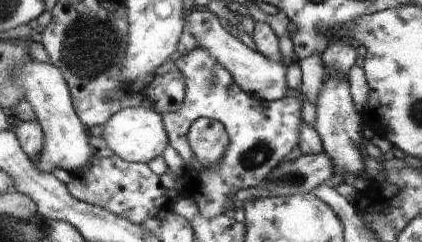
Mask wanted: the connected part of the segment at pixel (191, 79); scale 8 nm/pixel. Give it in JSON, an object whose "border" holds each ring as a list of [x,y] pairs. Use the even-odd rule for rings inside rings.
{"border":[[[195,47],[191,53],[173,55],[171,63],[177,65],[184,74],[187,95],[180,109],[163,114],[164,127],[171,139],[171,147],[183,159],[186,198],[196,202],[203,217],[213,219],[217,215],[223,215],[229,198],[242,198],[247,192],[254,190],[257,185],[262,184],[269,172],[300,145],[304,129],[301,118],[303,100],[298,98],[298,94],[270,102],[245,93],[235,83],[233,75],[225,67],[221,67],[217,59],[203,47]],[[200,118],[220,121],[228,130],[231,142],[227,145],[223,163],[203,167],[197,161],[188,132]]]}

